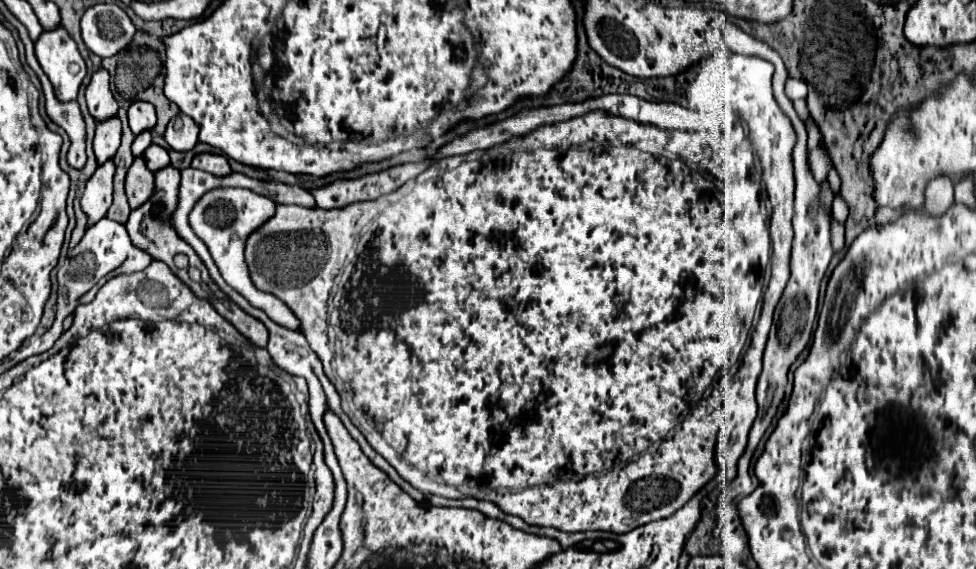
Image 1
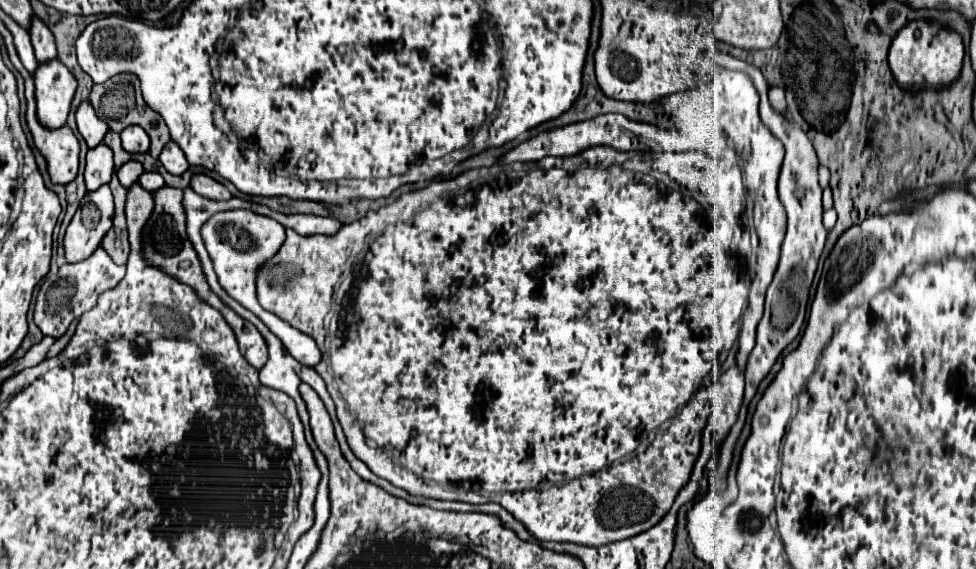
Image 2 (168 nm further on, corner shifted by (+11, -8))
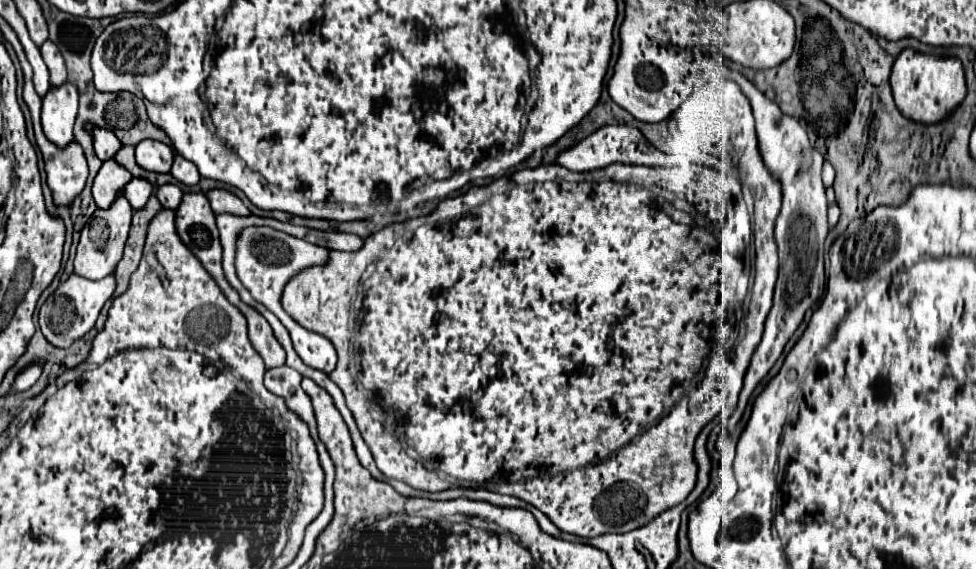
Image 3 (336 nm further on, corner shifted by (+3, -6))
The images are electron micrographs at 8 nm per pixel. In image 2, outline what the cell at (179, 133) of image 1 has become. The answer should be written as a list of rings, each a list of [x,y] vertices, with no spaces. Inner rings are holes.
[[[173,142],[165,146],[165,152],[161,152],[159,160],[161,160],[161,164],[165,166],[165,170],[167,170],[169,174],[173,174],[173,176],[181,176],[183,172],[189,170],[189,162],[185,160],[185,154],[183,154],[183,152],[177,148],[177,144],[173,144]]]

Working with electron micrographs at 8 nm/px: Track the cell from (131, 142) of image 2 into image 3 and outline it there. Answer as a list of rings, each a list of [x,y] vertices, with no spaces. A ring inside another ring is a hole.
[[[145,140],[139,142],[137,148],[137,164],[145,170],[153,172],[169,172],[171,162],[173,162],[173,152],[167,144],[157,142],[157,140]]]

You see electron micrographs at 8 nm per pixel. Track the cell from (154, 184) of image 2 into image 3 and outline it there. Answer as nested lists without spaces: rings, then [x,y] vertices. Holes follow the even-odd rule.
[[[163,184],[163,186],[155,186],[153,194],[159,198],[159,202],[161,202],[165,208],[171,208],[171,210],[175,210],[175,208],[179,206],[181,196],[183,196],[181,188],[179,188],[179,186],[175,186],[175,184]]]

